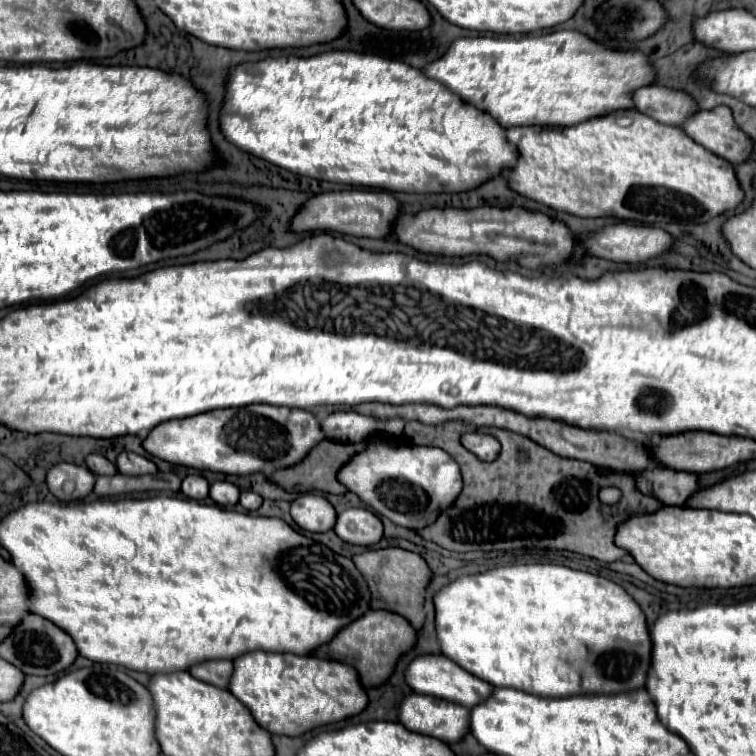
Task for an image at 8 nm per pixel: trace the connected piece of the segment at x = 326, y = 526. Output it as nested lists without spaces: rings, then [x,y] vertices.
[[[301,495],[291,503],[291,519],[305,531],[329,531],[335,525],[335,509],[321,495]]]

